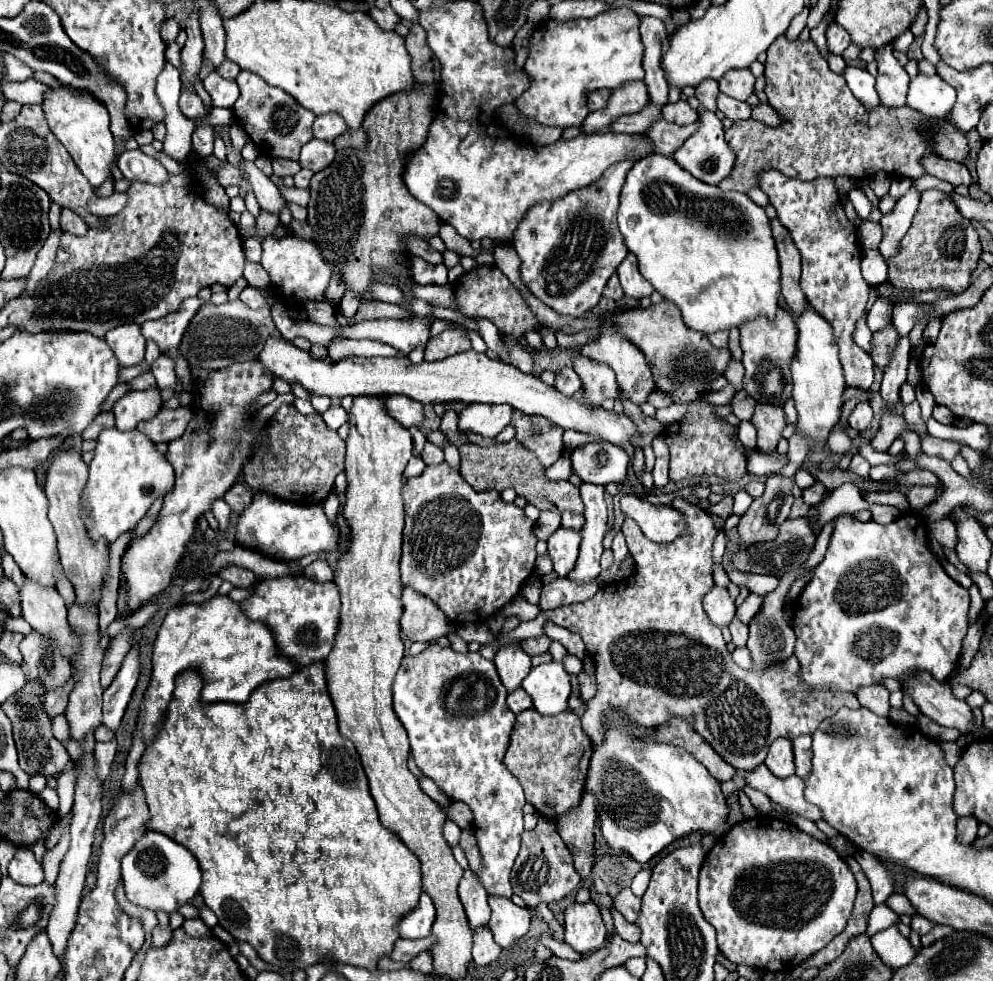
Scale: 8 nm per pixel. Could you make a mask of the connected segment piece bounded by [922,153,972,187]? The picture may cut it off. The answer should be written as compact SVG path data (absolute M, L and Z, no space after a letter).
M932 153L932 155L922 157L922 167L924 167L924 171L928 175L938 177L942 181L948 181L954 187L958 187L958 185L972 185L970 171L966 169L964 163L948 161L948 159L942 159L942 157L938 157L938 155Z

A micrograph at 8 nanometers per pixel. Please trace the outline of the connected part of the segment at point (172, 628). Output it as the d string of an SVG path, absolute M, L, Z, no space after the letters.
M212 597L202 605L180 605L172 607L158 631L152 651L152 679L144 693L144 701L138 713L138 731L144 745L154 739L162 729L162 719L166 717L168 703L174 691L174 677L186 669L200 673L204 687L200 699L204 703L232 701L244 703L250 693L272 679L288 677L296 671L294 663L280 655L274 647L274 637L264 623L250 621L230 597Z

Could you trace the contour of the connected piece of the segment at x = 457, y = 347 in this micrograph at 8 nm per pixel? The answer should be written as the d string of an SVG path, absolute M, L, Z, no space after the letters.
M450 323L448 331L442 331L436 339L428 341L426 345L426 361L438 361L438 359L446 359L450 355L462 353L466 349L472 349L472 343L466 335L464 325L460 323Z

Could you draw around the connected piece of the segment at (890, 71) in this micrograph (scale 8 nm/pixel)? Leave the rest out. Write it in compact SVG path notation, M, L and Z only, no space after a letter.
M892 45L880 47L876 51L876 61L878 61L876 91L880 95L880 101L886 103L886 107L904 107L910 79L904 67L898 63L898 59L892 55Z

